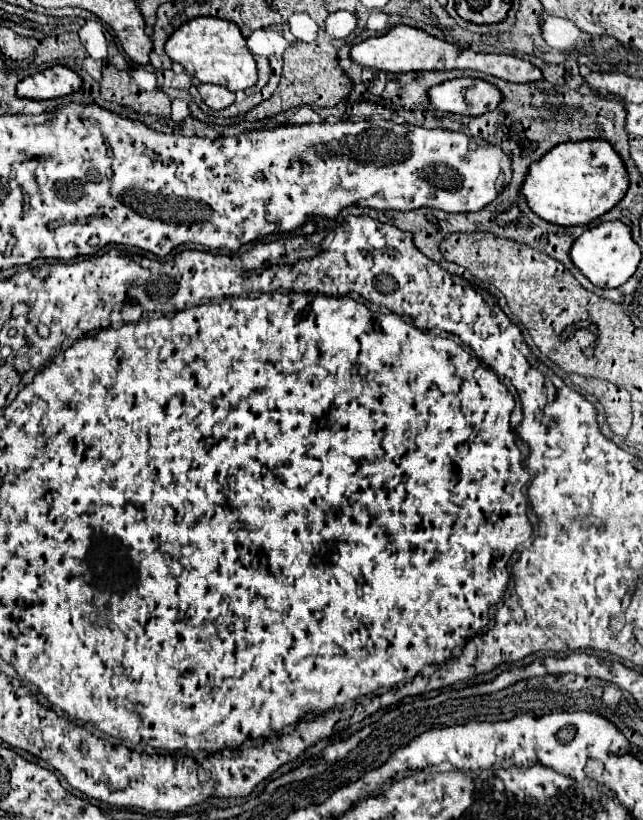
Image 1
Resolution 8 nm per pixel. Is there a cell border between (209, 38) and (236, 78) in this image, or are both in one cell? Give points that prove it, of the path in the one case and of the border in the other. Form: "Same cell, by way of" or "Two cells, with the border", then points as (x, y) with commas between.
Same cell, by way of (230, 71)

